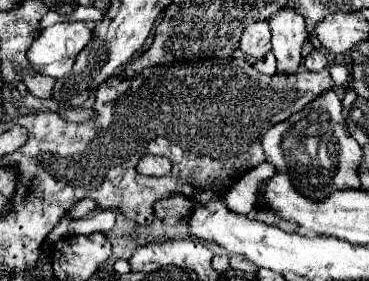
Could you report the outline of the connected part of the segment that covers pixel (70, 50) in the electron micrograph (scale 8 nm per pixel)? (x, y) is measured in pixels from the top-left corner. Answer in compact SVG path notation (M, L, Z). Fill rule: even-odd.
M60 22L42 30L26 56L30 66L52 78L62 78L70 72L78 52L92 40L92 30L84 22Z

